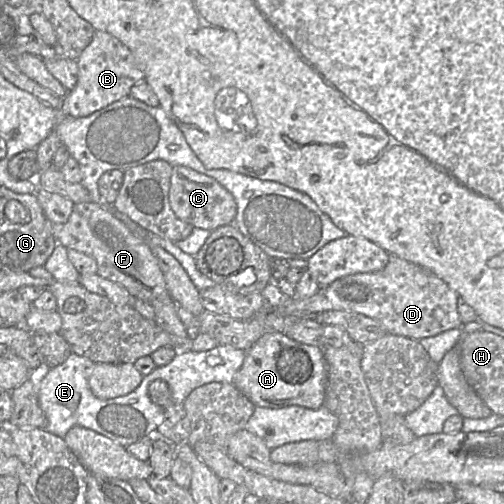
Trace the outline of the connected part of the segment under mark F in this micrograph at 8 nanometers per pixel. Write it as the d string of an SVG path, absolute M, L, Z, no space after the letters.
M92 201L75 203L69 219L65 223L53 223L52 231L58 244L65 246L68 250L73 249L93 257L97 262L97 274L122 285L133 298L153 302L164 293L169 294L163 273L149 244L133 233L103 205Z

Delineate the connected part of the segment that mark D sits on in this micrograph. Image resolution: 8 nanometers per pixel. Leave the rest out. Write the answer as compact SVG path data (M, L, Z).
M390 255L384 269L374 273L356 273L335 280L329 286L319 289L309 298L298 300L289 297L282 305L271 309L261 310L256 315L318 315L323 311L345 310L360 313L379 321L387 334L401 335L411 339L436 336L444 331L463 326L458 312L459 295L447 283L428 269L406 261L396 255Z

